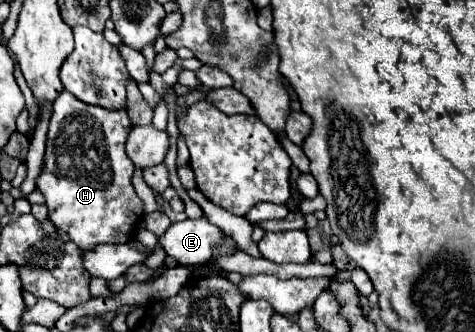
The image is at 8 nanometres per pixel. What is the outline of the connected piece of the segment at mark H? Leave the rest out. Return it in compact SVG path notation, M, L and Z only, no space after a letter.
M67 90L53 102L43 170L35 184L47 200L47 218L81 250L105 242L129 242L133 228L145 216L143 202L131 184L135 168L125 154L125 140L131 128L133 124L125 110L87 106Z

